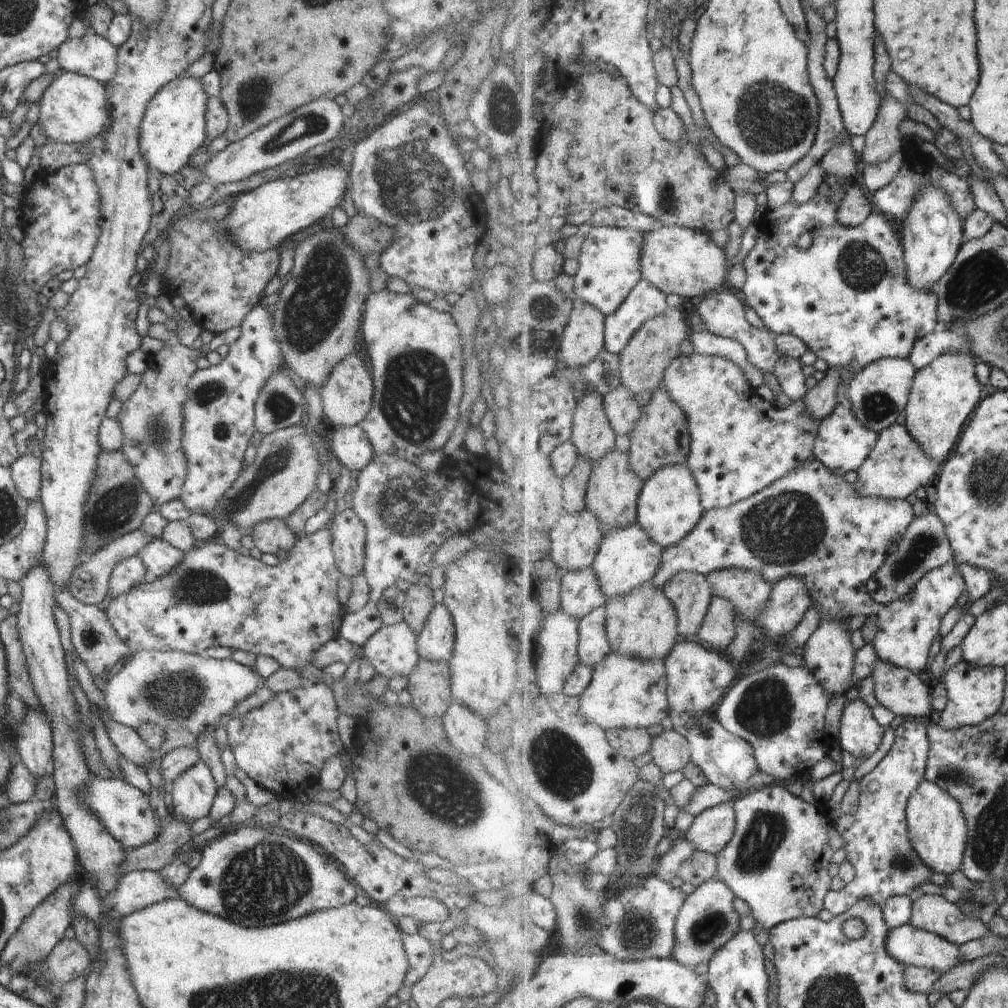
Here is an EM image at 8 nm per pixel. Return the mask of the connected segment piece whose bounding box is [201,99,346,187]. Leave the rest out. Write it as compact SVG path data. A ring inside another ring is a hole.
M319 99L303 105L287 116L257 129L244 139L228 144L210 162L204 162L201 169L205 174L205 181L216 187L219 184L243 181L264 170L276 168L285 162L290 163L313 147L335 140L341 134L345 120L334 99Z

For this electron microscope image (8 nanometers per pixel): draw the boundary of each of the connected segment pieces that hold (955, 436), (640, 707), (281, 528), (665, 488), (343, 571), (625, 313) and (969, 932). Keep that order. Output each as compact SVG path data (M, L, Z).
M948 352L918 372L906 410L906 425L914 440L918 440L918 444L942 464L947 462L958 442L961 443L960 434L966 420L983 402L984 390L977 378L978 360L972 353Z
M612 652L595 666L592 684L582 698L584 716L606 731L630 728L652 728L670 717L669 670L664 660L642 660Z
M271 519L254 526L252 540L255 548L262 554L273 554L278 557L280 552L290 553L296 545L298 536L292 533L282 519Z
M687 464L666 466L656 472L645 482L639 503L639 522L650 534L650 538L668 549L682 542L697 528L705 515L705 505L702 502L701 486L698 484L694 470Z
M350 509L335 512L330 530L335 564L340 575L349 579L363 573L366 532L364 524Z
M642 279L618 312L607 316L605 348L621 354L644 324L662 316L669 307L668 295Z
M926 894L924 896L916 898L913 902L913 919L912 924L916 928L926 930L928 932L936 932L940 936L946 937L946 940L953 941L954 944L958 944L960 948L971 941L982 939L987 935L992 935L993 932L989 930L989 926L986 926L980 918L970 919L961 906L958 903L952 903L946 896L938 894Z

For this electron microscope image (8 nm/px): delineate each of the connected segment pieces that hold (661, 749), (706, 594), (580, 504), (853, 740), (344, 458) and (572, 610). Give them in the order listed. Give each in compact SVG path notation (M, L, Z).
M674 729L665 730L654 737L651 755L653 762L662 770L663 774L684 770L693 762L691 744L687 736Z
M680 572L664 587L666 596L677 606L682 638L693 638L701 631L713 603L714 584L709 576L698 572Z
M579 456L577 467L566 477L566 508L569 514L584 512L587 508L589 482L594 472L590 458Z
M855 694L846 704L841 720L840 741L843 750L857 760L872 758L882 742L887 727L874 716L874 710Z
M358 425L333 429L330 452L346 469L362 471L373 460L373 449Z
M594 568L565 572L562 600L564 612L578 620L594 612L596 608L606 607L609 602L608 594L604 592Z

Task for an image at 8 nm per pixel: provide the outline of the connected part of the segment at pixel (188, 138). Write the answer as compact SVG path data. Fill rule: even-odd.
M183 76L166 84L150 100L139 133L139 148L149 170L173 175L189 163L207 139L205 115L208 94L200 79Z

